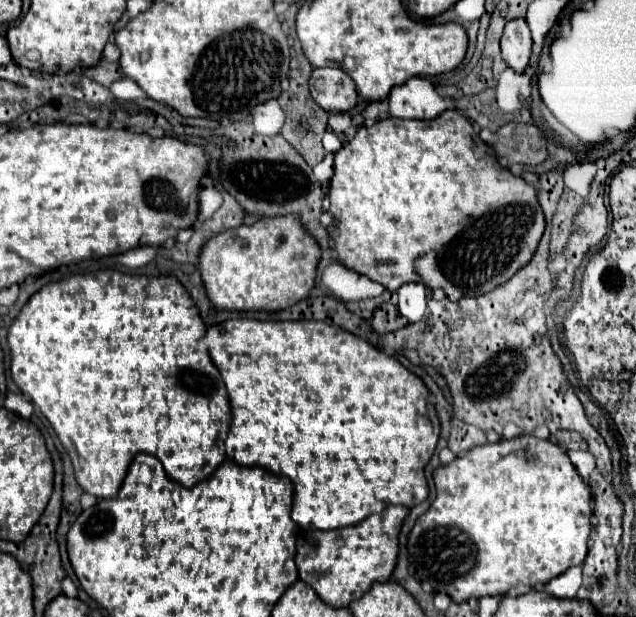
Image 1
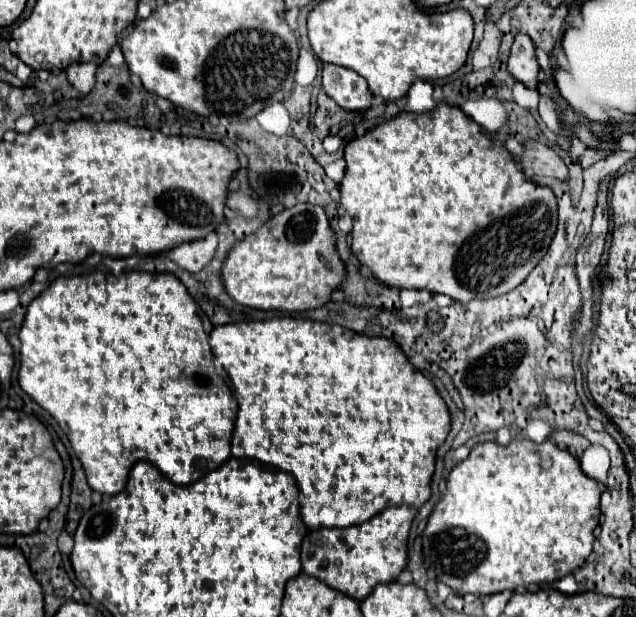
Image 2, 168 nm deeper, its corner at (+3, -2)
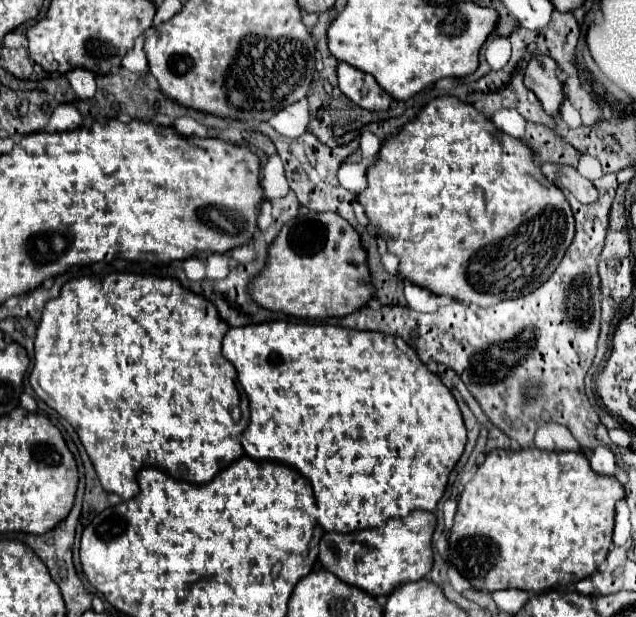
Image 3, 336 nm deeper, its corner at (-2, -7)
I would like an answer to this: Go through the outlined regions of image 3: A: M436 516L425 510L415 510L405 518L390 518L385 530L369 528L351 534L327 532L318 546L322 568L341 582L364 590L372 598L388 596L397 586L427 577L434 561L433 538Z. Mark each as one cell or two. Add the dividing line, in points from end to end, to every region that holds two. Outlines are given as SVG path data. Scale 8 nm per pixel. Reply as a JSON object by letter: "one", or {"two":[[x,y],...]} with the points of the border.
{"A":"one"}

